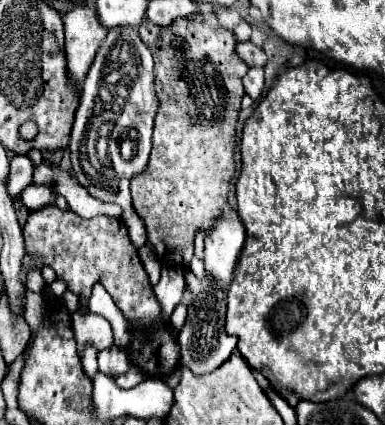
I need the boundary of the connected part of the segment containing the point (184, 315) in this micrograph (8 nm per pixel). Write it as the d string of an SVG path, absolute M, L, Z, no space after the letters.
M178 304L178 306L174 308L172 316L170 316L170 324L180 332L182 326L186 324L186 320L188 320L188 306L186 306L186 304Z

